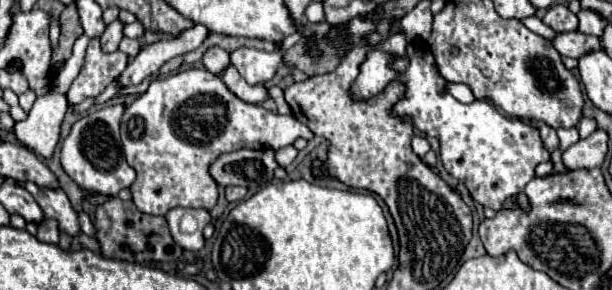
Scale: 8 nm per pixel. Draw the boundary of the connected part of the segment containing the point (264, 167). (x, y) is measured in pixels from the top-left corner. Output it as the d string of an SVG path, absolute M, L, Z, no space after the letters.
M239 149L219 155L209 165L209 175L221 187L239 185L247 189L261 189L273 181L273 171L277 163L273 149L251 151Z

